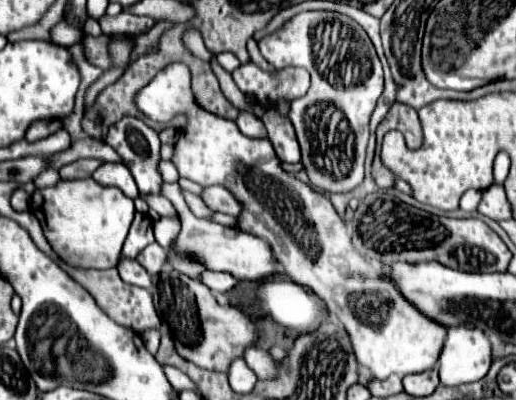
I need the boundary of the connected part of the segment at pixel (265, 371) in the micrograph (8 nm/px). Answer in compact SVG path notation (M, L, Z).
M248 348L246 354L244 354L244 360L246 360L248 368L254 370L258 380L272 380L272 378L278 376L276 360L264 348Z

